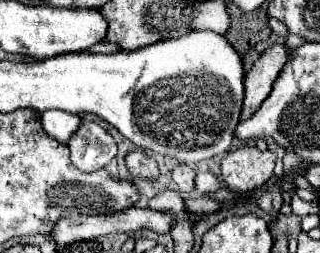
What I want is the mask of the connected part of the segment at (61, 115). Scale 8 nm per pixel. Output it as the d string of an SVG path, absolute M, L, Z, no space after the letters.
M49 110L41 114L43 129L54 139L67 143L75 129L79 127L81 119L71 113L61 110Z

